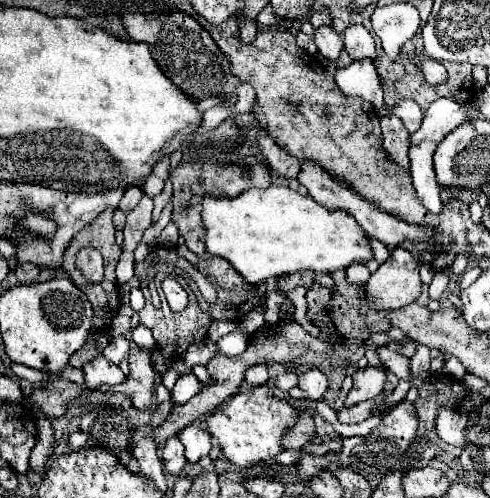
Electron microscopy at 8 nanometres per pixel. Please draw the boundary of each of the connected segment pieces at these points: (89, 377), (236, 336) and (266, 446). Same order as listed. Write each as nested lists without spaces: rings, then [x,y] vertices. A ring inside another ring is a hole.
[[[98,355],[94,361],[86,363],[84,367],[84,377],[86,377],[86,387],[98,387],[98,385],[118,385],[124,381],[124,373],[118,365],[110,363],[104,355]]]
[[[236,327],[232,333],[228,333],[228,335],[218,340],[218,345],[220,345],[220,353],[228,356],[236,356],[246,349],[248,337],[246,337],[246,333],[240,327]]]
[[[263,385],[237,394],[222,407],[214,409],[214,413],[210,413],[206,419],[206,431],[220,441],[224,457],[240,469],[252,467],[260,469],[260,473],[266,471],[266,465],[258,467],[258,463],[282,453],[280,441],[284,437],[284,431],[286,427],[292,427],[298,419],[294,407],[290,407],[286,401],[280,401],[278,397],[270,397],[268,391],[270,389]]]

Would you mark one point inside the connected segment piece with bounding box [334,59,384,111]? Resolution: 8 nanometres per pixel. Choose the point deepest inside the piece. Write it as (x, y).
(360, 79)

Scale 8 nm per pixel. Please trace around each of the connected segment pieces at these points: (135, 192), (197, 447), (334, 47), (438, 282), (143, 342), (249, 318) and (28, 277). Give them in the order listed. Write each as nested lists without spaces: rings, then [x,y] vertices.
[[[132,187],[132,189],[128,189],[128,191],[124,193],[124,197],[122,197],[122,201],[120,201],[118,209],[120,209],[120,211],[124,211],[124,213],[130,213],[130,211],[138,205],[138,201],[142,199],[142,195],[144,195],[144,193],[142,193],[140,189],[134,189],[134,187]]]
[[[186,427],[180,435],[178,435],[178,439],[180,439],[180,443],[184,445],[184,457],[186,457],[186,461],[190,463],[190,465],[194,465],[194,463],[198,463],[202,457],[206,457],[208,455],[208,451],[210,451],[210,435],[204,431],[204,429],[200,429],[200,427]]]
[[[322,25],[314,31],[314,41],[316,47],[320,51],[320,55],[324,55],[330,61],[336,61],[340,57],[342,51],[342,39],[338,33],[334,33],[328,25]]]
[[[436,273],[432,283],[430,283],[430,299],[440,299],[440,295],[446,291],[448,287],[448,275],[446,273]]]
[[[138,325],[138,327],[132,329],[132,339],[134,339],[134,343],[136,343],[138,347],[146,347],[146,349],[154,349],[154,347],[156,347],[150,329],[146,329],[144,325]]]
[[[250,311],[250,315],[246,315],[246,319],[242,321],[242,327],[246,329],[248,335],[252,335],[256,329],[260,329],[264,323],[264,311]]]
[[[18,263],[14,267],[14,275],[16,275],[16,279],[20,283],[34,283],[36,277],[38,277],[38,273],[40,273],[40,267],[36,267],[32,263]]]

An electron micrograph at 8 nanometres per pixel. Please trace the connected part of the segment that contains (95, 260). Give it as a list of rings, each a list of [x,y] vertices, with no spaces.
[[[82,249],[76,255],[76,267],[88,281],[102,281],[104,279],[104,265],[102,255],[94,249]]]

